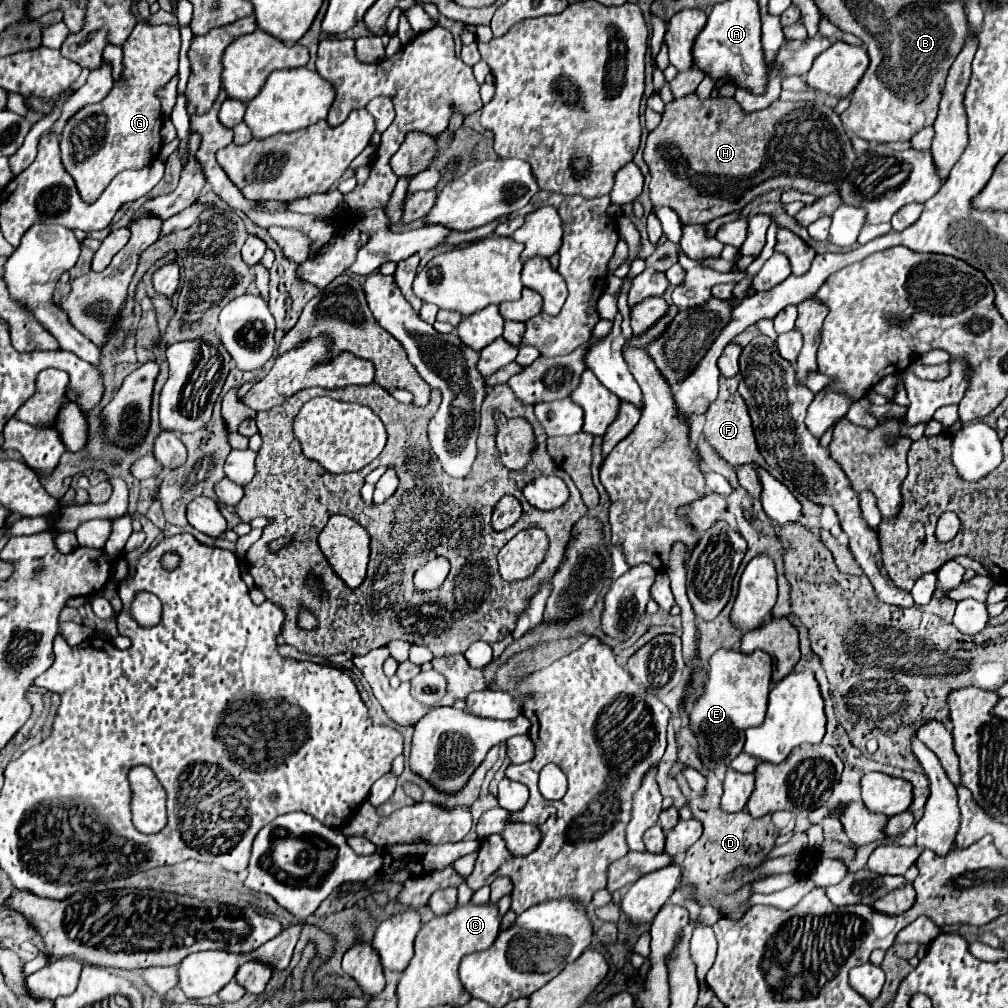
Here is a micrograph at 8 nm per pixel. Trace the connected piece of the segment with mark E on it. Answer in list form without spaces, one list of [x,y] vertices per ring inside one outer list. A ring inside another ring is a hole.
[[[720,649],[710,659],[706,693],[694,703],[690,713],[692,731],[706,739],[706,757],[714,767],[728,767],[728,763],[742,753],[744,731],[764,721],[768,693],[772,681],[772,657],[760,649],[746,655],[732,649]]]

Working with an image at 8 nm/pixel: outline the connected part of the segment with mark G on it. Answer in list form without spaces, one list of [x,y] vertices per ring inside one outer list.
[[[138,23],[128,37],[128,41],[122,46],[124,55],[124,81],[118,81],[108,97],[96,105],[86,105],[80,109],[64,127],[64,133],[60,135],[60,149],[62,149],[62,165],[70,173],[70,177],[76,183],[76,189],[84,201],[96,201],[100,193],[106,189],[106,185],[124,169],[144,169],[144,165],[150,165],[162,147],[160,139],[160,127],[162,127],[162,113],[160,113],[160,101],[156,97],[156,91],[164,87],[170,77],[178,71],[178,55],[180,55],[180,31],[172,25],[146,25]]]

